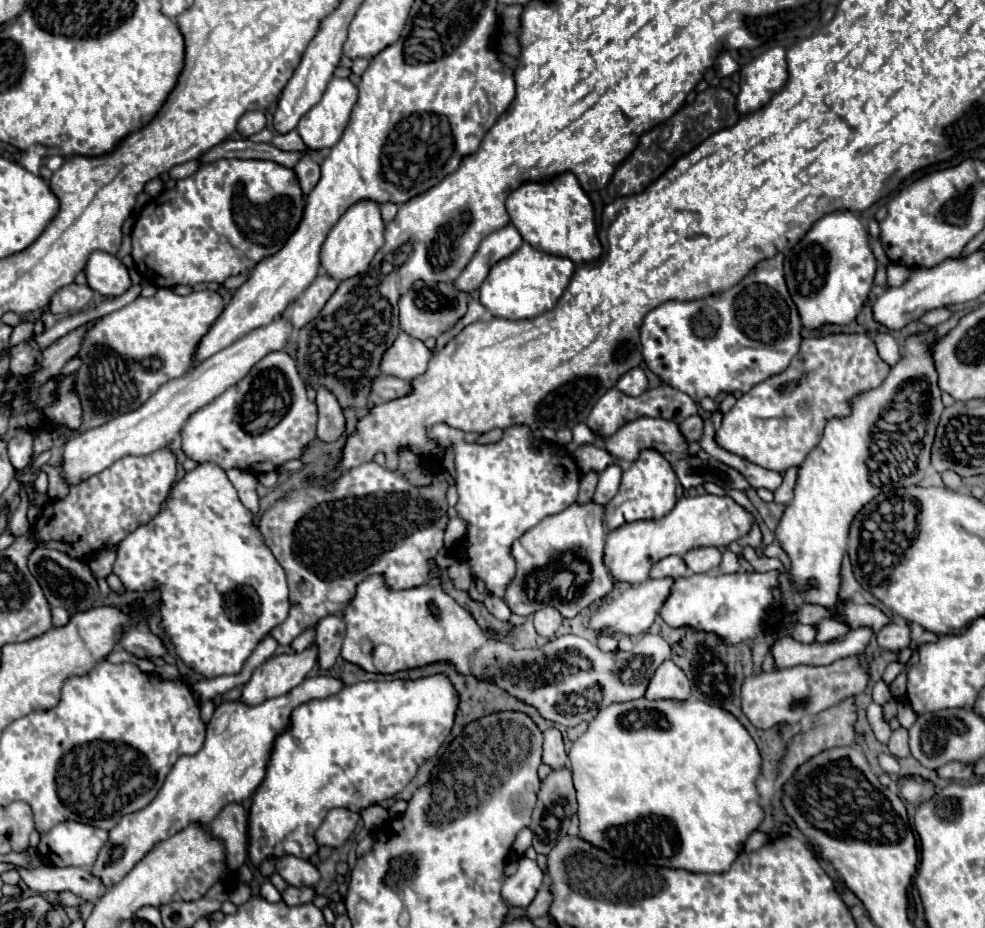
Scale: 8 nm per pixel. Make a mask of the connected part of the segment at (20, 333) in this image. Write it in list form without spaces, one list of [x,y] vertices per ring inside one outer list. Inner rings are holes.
[[[38,320],[24,321],[14,327],[10,337],[9,349],[20,343],[28,342],[34,336],[34,325],[37,323],[37,321]]]

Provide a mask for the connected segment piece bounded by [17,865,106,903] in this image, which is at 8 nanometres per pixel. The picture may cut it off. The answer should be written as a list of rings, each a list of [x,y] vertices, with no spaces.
[[[40,865],[34,869],[17,869],[22,881],[36,893],[48,891],[72,891],[82,899],[94,903],[98,897],[106,893],[104,885],[96,877],[90,875],[88,869],[80,867],[54,867],[54,865]]]

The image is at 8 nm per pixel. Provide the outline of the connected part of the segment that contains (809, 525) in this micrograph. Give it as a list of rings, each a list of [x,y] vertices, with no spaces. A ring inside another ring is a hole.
[[[912,335],[902,345],[902,359],[890,369],[884,385],[880,389],[872,389],[860,397],[852,399],[852,413],[844,419],[830,419],[824,429],[824,437],[816,449],[806,457],[806,461],[798,467],[798,481],[794,487],[794,499],[786,507],[784,517],[774,533],[776,541],[788,553],[792,561],[790,575],[800,585],[800,597],[806,603],[834,607],[838,605],[838,589],[840,589],[840,563],[848,543],[848,529],[856,513],[872,501],[872,497],[880,495],[868,481],[868,437],[872,427],[882,415],[882,409],[890,407],[894,395],[906,381],[922,379],[928,381],[929,414],[924,443],[934,441],[941,412],[943,412],[942,392],[936,385],[936,369],[932,365],[932,357],[928,357],[928,349],[934,343],[932,335]],[[806,579],[816,579],[816,589],[806,589]]]

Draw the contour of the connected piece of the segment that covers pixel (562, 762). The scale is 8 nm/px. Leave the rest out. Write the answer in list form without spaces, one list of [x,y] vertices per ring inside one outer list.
[[[548,729],[544,733],[544,751],[542,751],[542,763],[548,765],[550,769],[558,771],[568,765],[568,755],[564,751],[564,741],[560,731]]]

